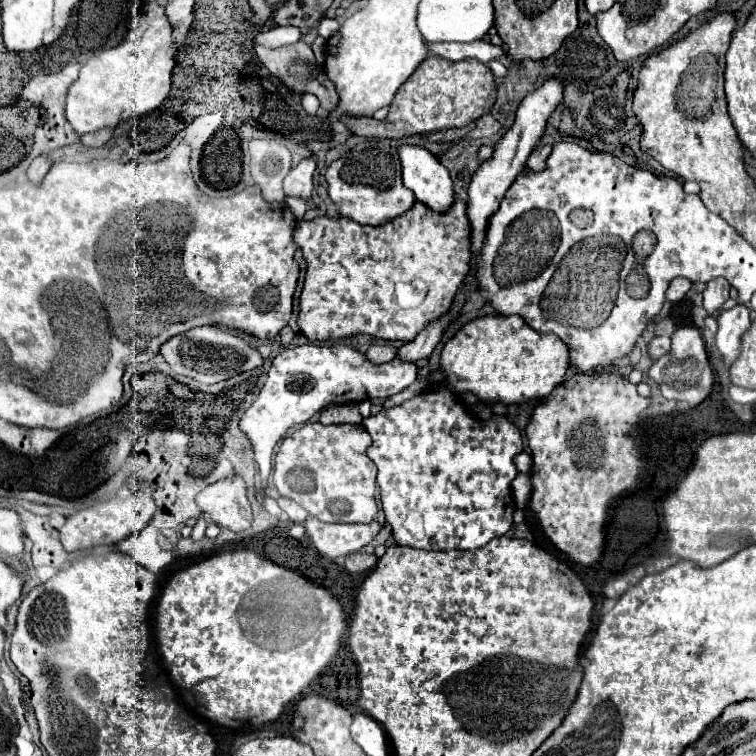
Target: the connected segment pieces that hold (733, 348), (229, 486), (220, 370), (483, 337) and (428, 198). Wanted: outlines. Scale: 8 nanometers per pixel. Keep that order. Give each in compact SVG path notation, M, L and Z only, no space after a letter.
M736 304L734 308L722 312L718 316L718 332L716 332L716 346L724 356L726 366L738 356L740 352L740 338L750 328L750 310L744 304Z
M226 478L204 488L196 496L196 504L220 528L240 532L252 524L252 508L242 478Z
M200 326L200 328L192 328L188 332L184 332L184 334L172 336L168 342L162 344L160 354L170 364L174 374L184 374L202 384L216 384L216 382L228 380L236 374L250 372L250 370L262 366L262 362L264 362L262 354L256 348L252 348L244 338L232 336L230 332L226 332L218 326Z
M488 314L464 324L454 338L444 344L442 350L442 370L446 372L448 386L456 392L474 392L480 400L494 404L522 404L530 400L540 400L548 396L560 382L564 382L568 370L568 346L556 334L544 334L532 330L520 316Z
M420 146L400 148L404 186L416 194L416 200L434 212L444 212L454 204L452 178L434 154Z

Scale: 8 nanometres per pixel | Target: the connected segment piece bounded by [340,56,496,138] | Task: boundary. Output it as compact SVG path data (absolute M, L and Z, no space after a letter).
M428 56L396 92L386 120L380 122L382 126L380 134L376 134L376 120L370 118L362 118L362 116L342 118L340 122L346 124L346 128L356 136L406 138L412 134L466 126L478 120L480 116L488 114L494 102L496 102L496 82L492 70L486 64L478 62L476 58L450 62L440 56Z

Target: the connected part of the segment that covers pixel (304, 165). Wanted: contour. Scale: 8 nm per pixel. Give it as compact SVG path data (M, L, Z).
M306 158L296 168L290 170L290 174L284 178L286 196L300 196L304 200L310 198L310 192L314 188L314 184L312 184L314 166L316 166L314 158Z

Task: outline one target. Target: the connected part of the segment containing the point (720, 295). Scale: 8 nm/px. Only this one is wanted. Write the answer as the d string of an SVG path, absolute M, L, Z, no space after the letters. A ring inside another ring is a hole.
M714 278L706 284L704 290L704 308L708 310L708 314L716 314L718 308L728 300L728 292L730 292L730 284L726 278Z

